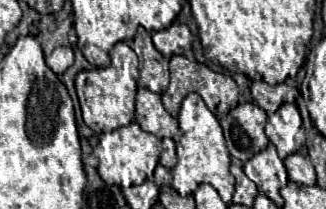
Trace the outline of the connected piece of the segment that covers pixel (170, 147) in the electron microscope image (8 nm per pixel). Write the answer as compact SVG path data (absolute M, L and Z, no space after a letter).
M164 140L164 152L160 156L159 163L166 168L174 168L176 166L176 146L172 140Z

